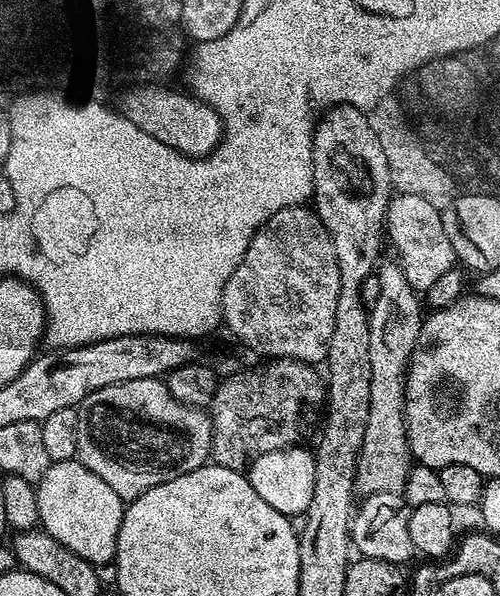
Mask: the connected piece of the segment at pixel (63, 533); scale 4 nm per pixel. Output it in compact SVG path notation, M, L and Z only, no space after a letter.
M77 458L51 463L48 473L36 485L38 492L38 521L64 549L84 557L84 561L101 565L118 554L118 534L122 524L124 501L96 473L92 473Z

